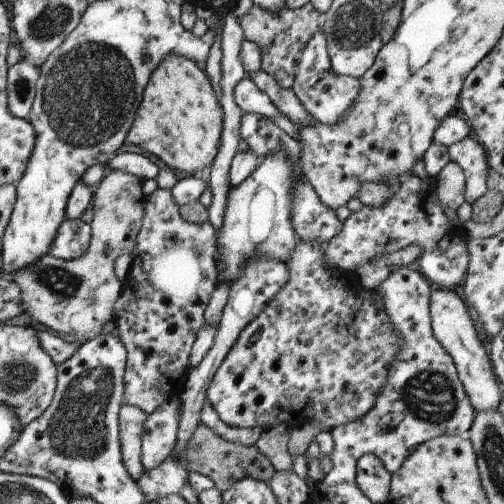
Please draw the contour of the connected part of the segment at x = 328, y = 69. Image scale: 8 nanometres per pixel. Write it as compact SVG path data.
M322 26L310 38L299 56L291 89L294 96L300 100L306 112L322 124L340 124L360 94L360 79L334 73Z

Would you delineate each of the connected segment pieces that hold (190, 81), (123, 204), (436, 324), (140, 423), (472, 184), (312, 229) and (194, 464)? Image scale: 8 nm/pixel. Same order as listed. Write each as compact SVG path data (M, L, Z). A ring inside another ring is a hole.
M172 54L154 70L125 142L158 156L176 172L200 176L218 152L222 130L222 107L208 76L192 60Z
M108 171L107 176L93 192L90 208L94 209L94 220L90 224L91 240L86 253L70 261L45 255L11 275L9 279L20 290L21 308L34 322L55 330L56 334L61 336L70 334L78 343L84 343L96 338L109 321L114 321L113 307L122 292L121 280L116 277L114 264L122 254L131 254L136 245L147 198L142 193L142 188L143 181L138 176L128 172Z
M448 288L432 290L429 311L433 334L436 340L446 348L446 352L452 356L460 382L470 398L474 414L484 410L500 410L503 388L495 378L490 358L483 347L482 341L485 338L479 332L473 312L464 302L460 290Z
M123 406L119 413L121 458L126 471L136 482L145 472L141 464L141 437L147 419L148 415L133 406Z
M472 136L451 144L448 147L448 154L452 161L464 171L466 188L465 201L472 204L483 194L486 194L488 187L489 164L483 146Z
M304 176L294 182L292 192L292 228L298 240L304 242L326 242L340 232L342 221L336 217L335 210L328 208L320 200L312 184Z
M202 422L194 430L194 434L188 442L186 456L180 462L186 464L190 473L195 472L208 476L221 493L244 477L256 478L256 480L262 480L262 482L269 484L275 473L271 459L262 453L256 445L246 446L226 441Z

